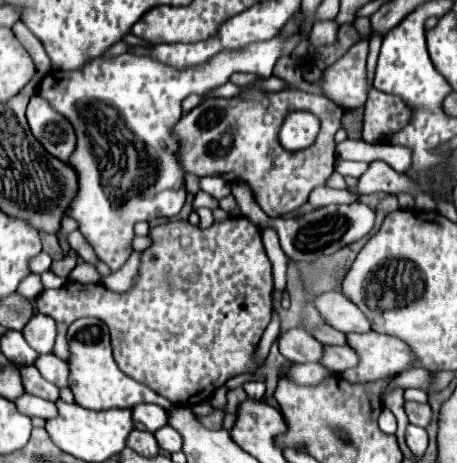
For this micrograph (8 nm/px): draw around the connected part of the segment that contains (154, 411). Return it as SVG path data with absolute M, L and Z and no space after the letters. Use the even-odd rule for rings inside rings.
M140 404L132 410L136 430L156 432L168 424L168 412L156 404Z

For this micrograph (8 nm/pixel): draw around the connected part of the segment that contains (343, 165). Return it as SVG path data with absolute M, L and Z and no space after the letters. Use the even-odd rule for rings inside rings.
M336 160L336 172L340 172L342 176L352 176L352 178L360 178L362 172L368 168L366 162L348 162L348 160Z

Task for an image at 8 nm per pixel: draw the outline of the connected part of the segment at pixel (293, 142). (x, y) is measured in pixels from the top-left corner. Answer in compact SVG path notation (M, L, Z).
M292 110L286 114L278 140L284 144L286 150L304 150L310 146L310 142L316 140L316 134L320 132L320 118L308 110Z

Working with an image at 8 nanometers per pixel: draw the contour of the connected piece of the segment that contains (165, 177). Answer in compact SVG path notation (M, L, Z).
M300 32L292 36L278 34L264 44L252 44L252 48L244 48L244 52L226 52L224 56L216 56L216 60L212 60L212 64L208 64L204 72L172 72L170 68L164 68L164 64L156 64L156 60L148 60L146 56L132 56L126 52L110 60L96 58L88 62L84 70L54 70L46 74L46 78L40 82L38 94L46 96L46 100L72 122L78 136L76 152L68 162L76 164L76 172L80 172L80 192L76 202L72 202L72 208L68 208L68 216L78 220L78 230L92 244L98 258L110 266L112 272L120 270L132 254L136 222L158 216L172 218L184 206L184 172L180 172L180 166L176 164L176 138L172 136L172 126L182 116L180 102L190 94L206 94L208 90L226 84L230 74L234 72L252 72L260 78L272 76L276 60L290 56L302 40L304 36Z

